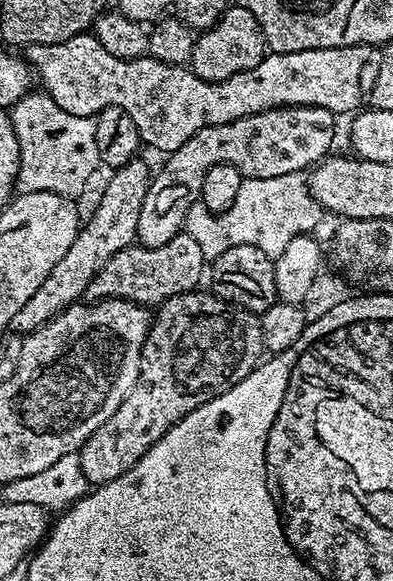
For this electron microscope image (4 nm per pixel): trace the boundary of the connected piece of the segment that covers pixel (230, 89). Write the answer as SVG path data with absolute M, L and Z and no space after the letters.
M93 34L73 36L55 44L31 44L25 49L24 56L37 83L38 80L42 83L39 84L41 91L50 96L56 106L60 106L60 110L93 118L108 106L120 106L120 110L128 110L128 114L132 114L132 122L136 122L143 145L151 144L161 154L169 154L180 150L180 146L184 146L184 142L188 142L192 134L208 126L236 122L236 118L248 118L252 114L260 114L273 108L316 106L335 114L357 113L360 108L358 103L362 100L362 71L366 68L366 52L367 49L360 44L295 52L270 52L260 63L252 66L252 70L240 70L240 74L232 74L232 78L220 82L208 82L191 72L189 67L165 64L149 54L138 56L135 60L116 58L116 54L108 54L108 50L100 46Z

